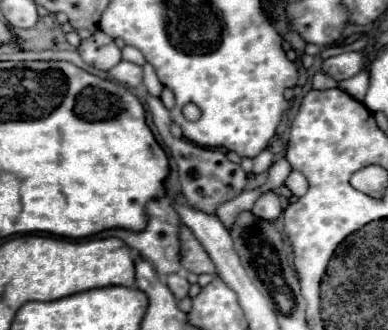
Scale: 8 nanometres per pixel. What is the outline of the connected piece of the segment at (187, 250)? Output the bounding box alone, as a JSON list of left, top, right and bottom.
[181,227,217,275]

